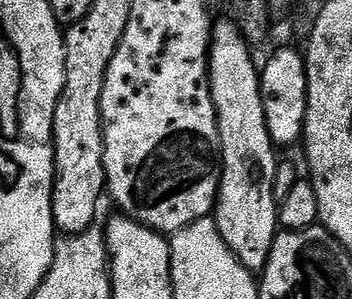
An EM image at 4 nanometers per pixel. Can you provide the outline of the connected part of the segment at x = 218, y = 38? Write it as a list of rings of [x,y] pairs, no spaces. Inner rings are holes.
[[[225,17],[219,23],[216,22],[211,29],[211,47],[207,57],[207,73],[209,76],[209,82],[211,84],[211,97],[213,99],[213,105],[215,106],[215,117],[219,122],[219,192],[215,197],[215,209],[213,212],[213,218],[217,229],[221,233],[221,237],[225,241],[225,245],[235,256],[237,261],[241,261],[241,265],[246,271],[252,273],[262,272],[263,266],[267,263],[269,257],[269,249],[273,245],[277,234],[277,196],[275,193],[275,177],[277,174],[277,168],[275,168],[275,151],[277,152],[276,144],[271,142],[271,134],[269,129],[265,125],[265,105],[263,104],[263,90],[259,87],[259,72],[260,68],[255,67],[255,59],[253,56],[252,48],[248,46],[246,40],[243,39],[242,33],[235,27],[235,24],[230,18]]]

